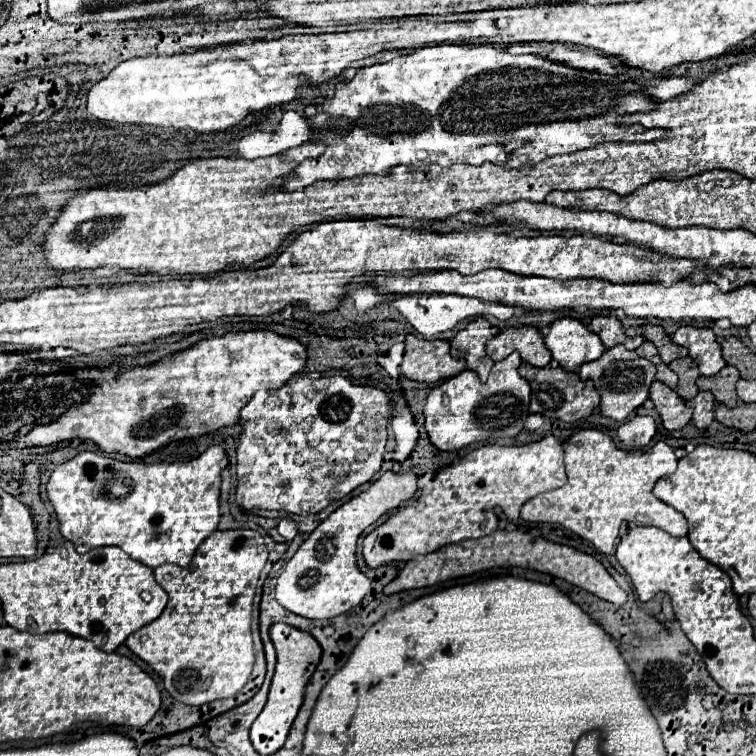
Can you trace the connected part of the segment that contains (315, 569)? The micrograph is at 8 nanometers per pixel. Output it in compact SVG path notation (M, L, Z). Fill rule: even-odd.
M386 471L370 485L370 489L362 491L360 495L338 507L310 533L310 537L286 563L276 583L276 601L290 613L308 619L332 619L356 607L372 587L370 579L364 577L356 565L356 541L360 533L376 523L384 513L412 499L418 491L416 483L418 477L414 473Z

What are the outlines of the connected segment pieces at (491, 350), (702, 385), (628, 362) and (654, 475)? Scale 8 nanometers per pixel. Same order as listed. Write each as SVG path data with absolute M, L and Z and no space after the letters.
M520 327L520 329L506 329L486 343L486 353L494 361L502 361L510 353L518 351L522 361L532 363L534 367L546 367L550 363L550 351L546 349L542 335L534 327Z
M726 365L724 371L712 377L698 377L698 389L710 391L714 399L726 407L736 407L738 405L738 395L736 395L736 381L740 379L736 367Z
M616 345L612 349L606 349L604 355L596 361L590 361L580 367L580 379L592 379L596 389L602 395L602 415L610 417L614 421L626 419L634 409L638 409L648 399L648 389L656 375L656 365L652 361L642 359L636 351L628 351L624 345Z
M580 429L564 443L564 463L568 483L560 489L540 493L526 501L520 509L520 517L532 523L558 523L578 537L590 541L598 551L610 555L618 537L618 525L622 521L658 527L672 537L686 537L688 523L674 507L668 507L652 495L652 485L662 477L676 471L674 449L664 441L658 441L650 451L626 453L614 445L614 441L598 429Z

